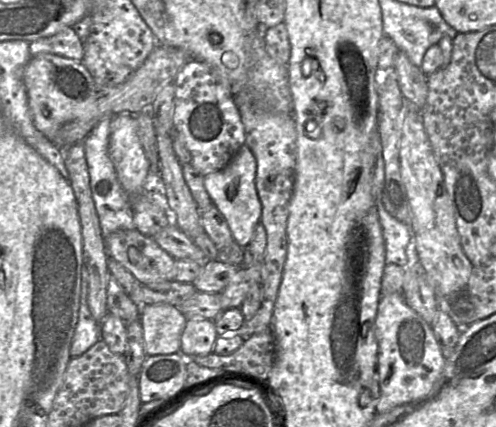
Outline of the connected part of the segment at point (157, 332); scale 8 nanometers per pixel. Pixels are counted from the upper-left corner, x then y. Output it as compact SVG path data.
M164 303L139 306L147 355L180 352L187 318L179 307Z

